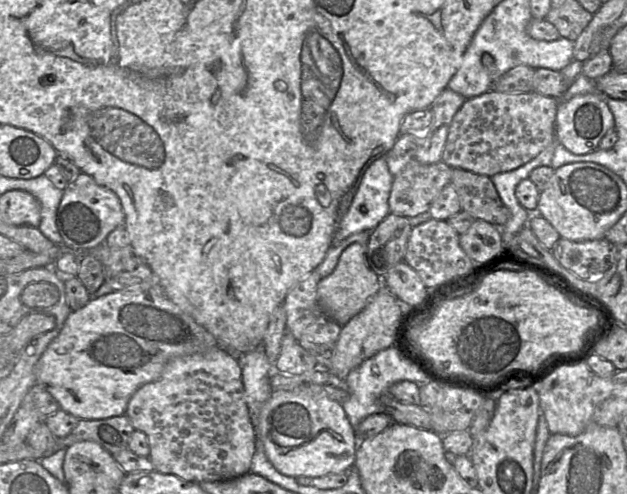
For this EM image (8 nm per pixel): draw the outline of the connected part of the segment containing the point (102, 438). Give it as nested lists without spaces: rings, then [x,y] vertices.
[[[125,414],[98,420],[80,419],[69,435],[57,439],[54,453],[60,449],[66,449],[76,442],[93,441],[111,455],[115,455],[128,447],[130,436],[134,431]]]

